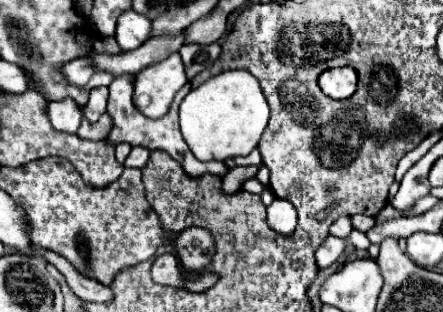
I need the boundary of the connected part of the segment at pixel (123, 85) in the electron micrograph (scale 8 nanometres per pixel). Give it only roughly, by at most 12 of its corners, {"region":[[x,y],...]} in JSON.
{"region":[[132,76],[110,84],[106,142],[164,150],[186,176],[226,176],[224,162],[194,160],[178,126],[190,82],[158,120],[132,102]]}

